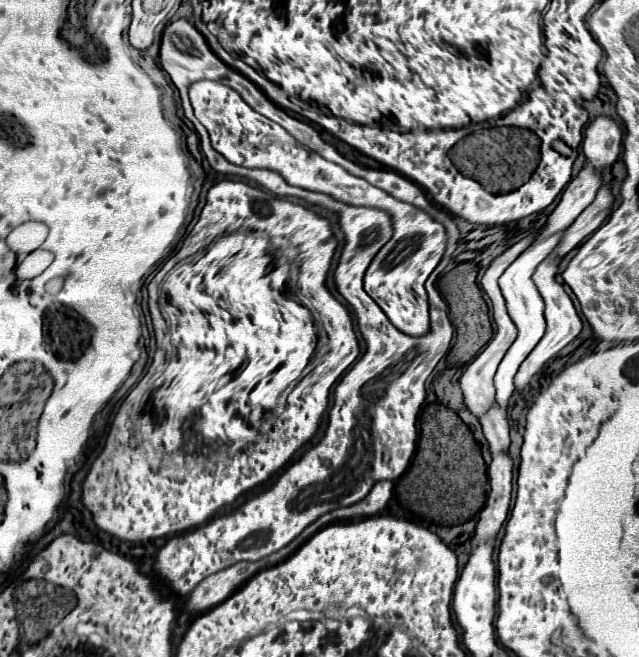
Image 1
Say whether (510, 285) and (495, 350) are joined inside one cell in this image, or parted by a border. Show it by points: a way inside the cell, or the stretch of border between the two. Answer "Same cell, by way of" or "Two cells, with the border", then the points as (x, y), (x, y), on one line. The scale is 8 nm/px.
Two cells, with the border (494, 378), (507, 350), (509, 350), (511, 344), (515, 342), (518, 336), (517, 327), (507, 312), (505, 299), (498, 285), (501, 274), (517, 259)

